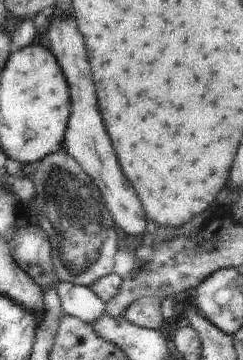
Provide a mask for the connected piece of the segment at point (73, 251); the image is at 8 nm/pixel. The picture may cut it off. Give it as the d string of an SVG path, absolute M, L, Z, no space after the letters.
M63 148L57 152L51 153L50 156L44 158L42 161L36 162L34 165L36 165L36 171L30 179L32 179L33 183L36 184L36 187L38 187L38 197L36 197L36 211L40 209L40 215L38 215L38 219L40 219L40 225L47 229L50 239L53 241L53 262L57 267L57 272L59 273L58 277L61 282L72 282L75 284L92 287L103 277L110 275L112 271L114 271L114 267L116 267L116 255L118 255L118 251L121 249L120 233L124 235L121 231L122 229L120 229L119 225L116 223L114 214L112 213L112 210L109 209L108 203L105 200L105 195L100 189L97 189L92 185L92 183L94 183L94 178L84 169L84 166L68 151L68 149Z

